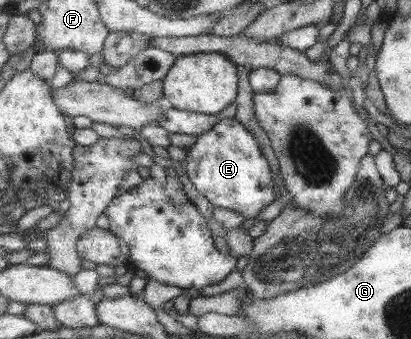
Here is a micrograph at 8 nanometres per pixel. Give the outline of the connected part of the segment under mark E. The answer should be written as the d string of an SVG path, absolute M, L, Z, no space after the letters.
M234 116L200 134L186 152L188 178L213 206L230 209L245 219L258 217L276 199L276 176L256 138Z

